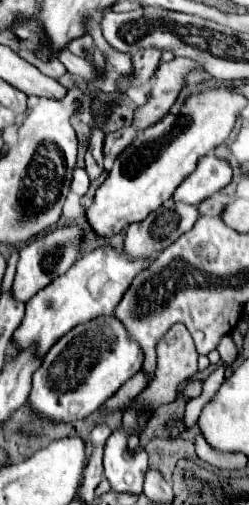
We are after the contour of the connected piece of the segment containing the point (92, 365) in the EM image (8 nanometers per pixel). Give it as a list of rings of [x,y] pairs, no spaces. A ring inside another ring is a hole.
[[[101,315],[85,325],[77,325],[47,351],[41,367],[33,373],[33,389],[27,399],[29,409],[33,417],[47,419],[51,423],[71,423],[85,419],[93,411],[97,411],[103,401],[107,401],[127,379],[131,379],[141,369],[141,361],[143,361],[141,347],[127,337],[125,327],[113,315]]]

